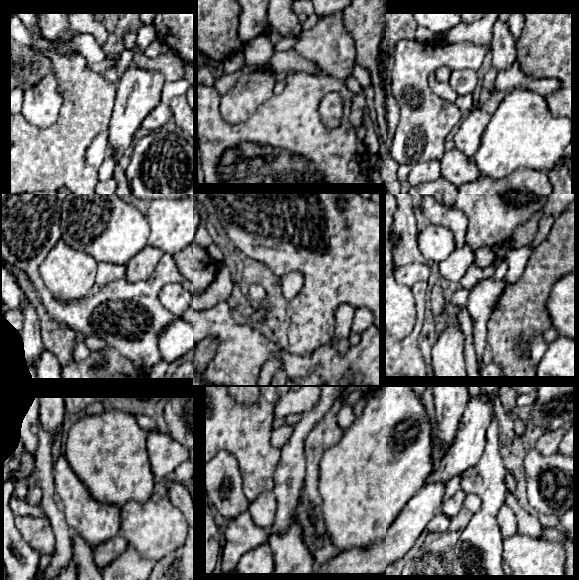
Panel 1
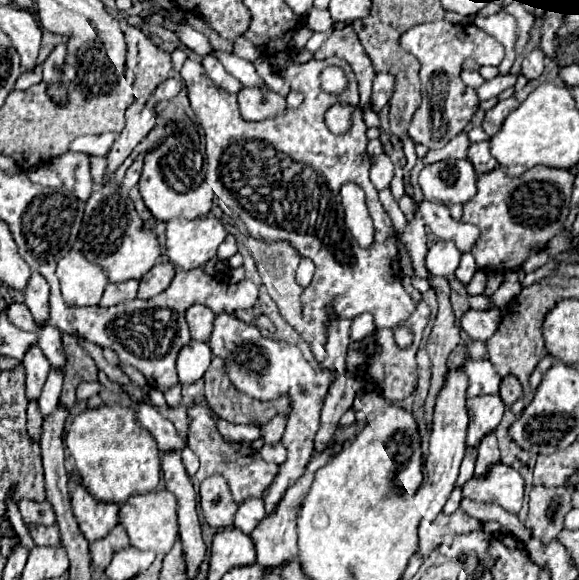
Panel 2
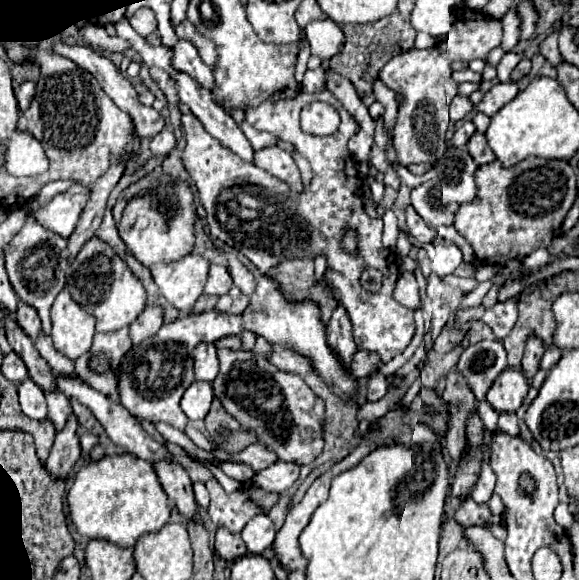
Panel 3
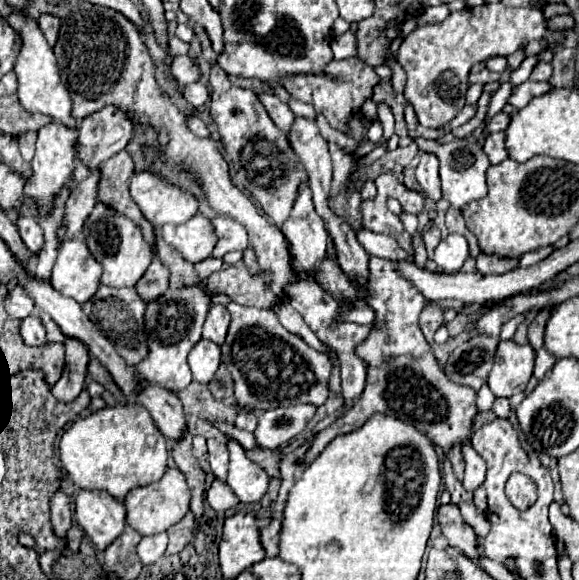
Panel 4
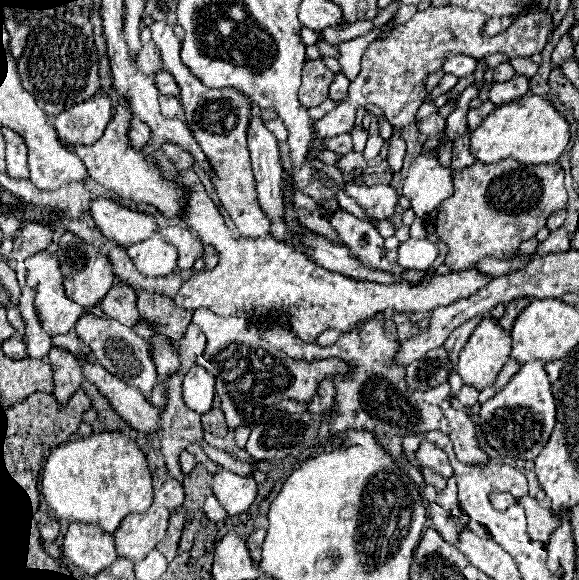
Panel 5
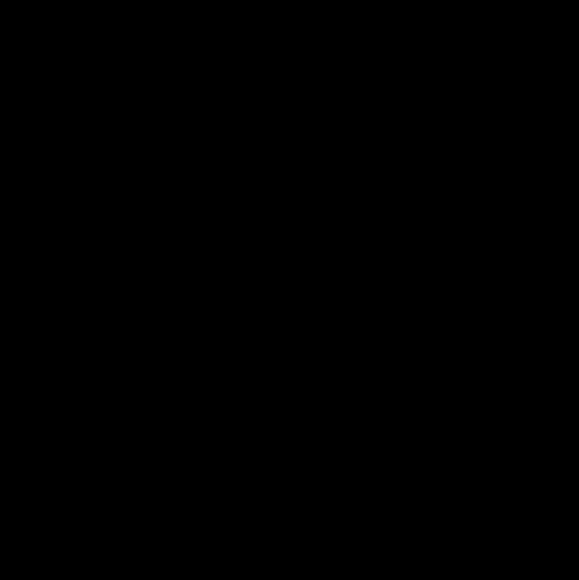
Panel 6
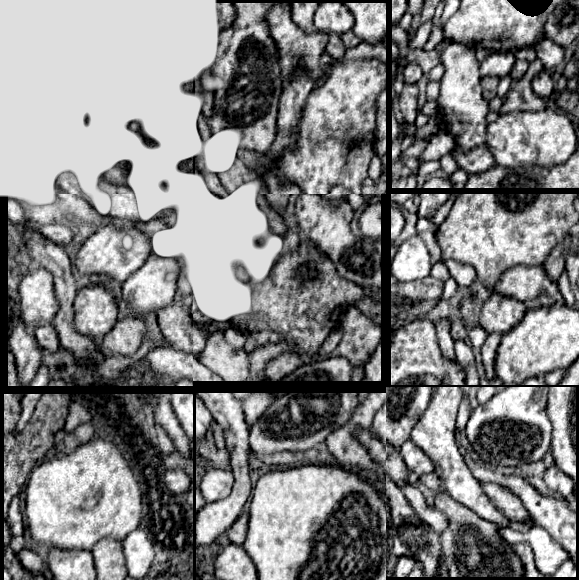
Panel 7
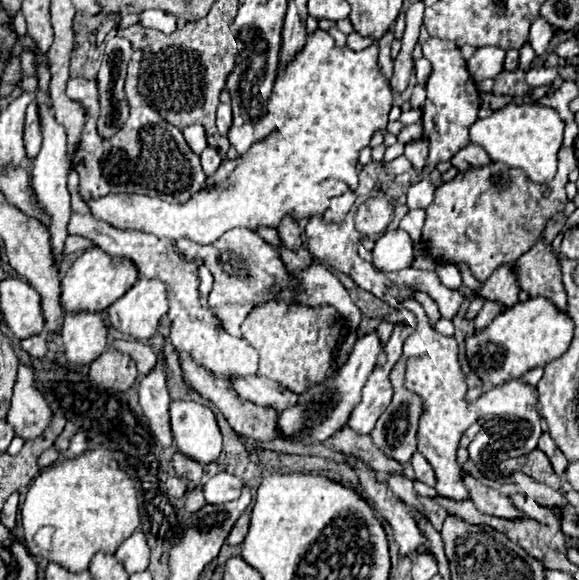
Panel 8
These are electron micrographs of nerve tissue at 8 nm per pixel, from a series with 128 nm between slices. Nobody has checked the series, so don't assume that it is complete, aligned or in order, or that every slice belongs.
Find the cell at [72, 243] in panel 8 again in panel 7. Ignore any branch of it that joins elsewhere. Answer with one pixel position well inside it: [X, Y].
[61, 235]

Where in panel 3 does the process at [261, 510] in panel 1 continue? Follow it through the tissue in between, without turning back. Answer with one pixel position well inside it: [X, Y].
[259, 533]

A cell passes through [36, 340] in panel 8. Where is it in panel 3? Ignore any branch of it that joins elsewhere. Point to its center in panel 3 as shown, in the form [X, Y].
[66, 452]

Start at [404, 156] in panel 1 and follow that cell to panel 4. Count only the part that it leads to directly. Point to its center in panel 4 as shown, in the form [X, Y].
[438, 58]

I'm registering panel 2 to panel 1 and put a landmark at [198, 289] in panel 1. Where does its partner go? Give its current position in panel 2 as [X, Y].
[222, 296]

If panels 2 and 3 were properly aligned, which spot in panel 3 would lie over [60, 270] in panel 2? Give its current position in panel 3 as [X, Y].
[53, 316]

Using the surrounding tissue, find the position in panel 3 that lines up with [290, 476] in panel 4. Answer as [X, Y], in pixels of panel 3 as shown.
[292, 520]

